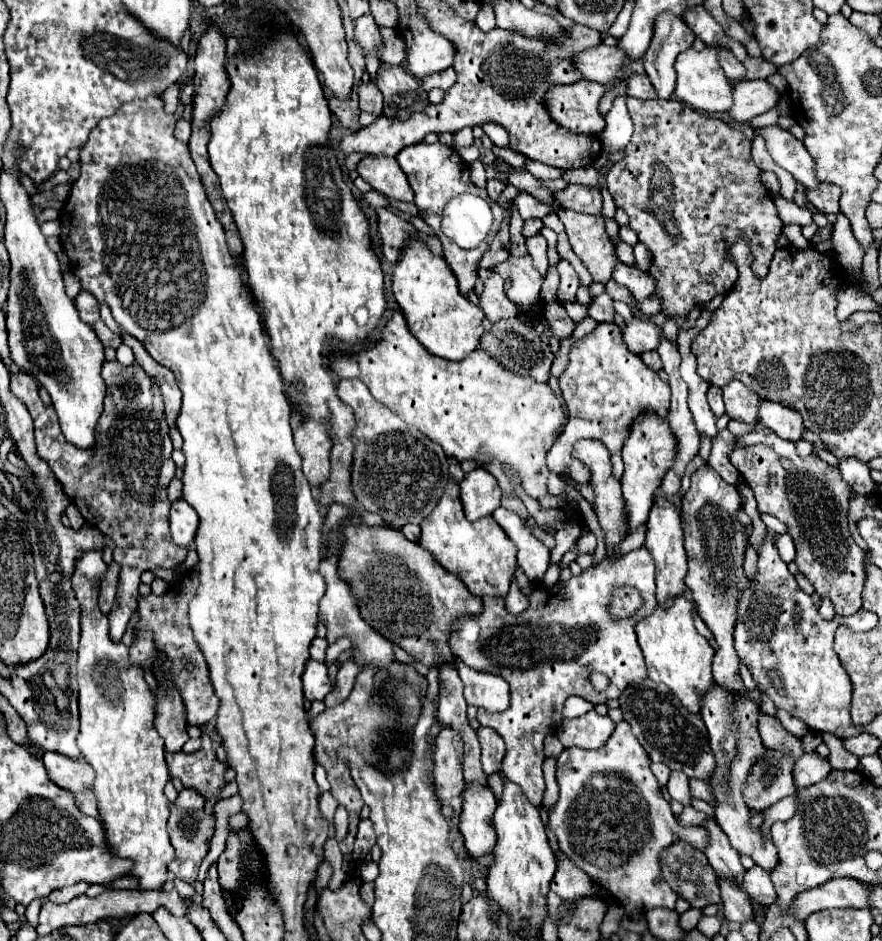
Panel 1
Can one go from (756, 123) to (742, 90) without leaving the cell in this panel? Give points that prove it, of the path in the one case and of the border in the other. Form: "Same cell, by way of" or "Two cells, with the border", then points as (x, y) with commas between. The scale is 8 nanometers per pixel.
Two cells, with the border (749, 124), (757, 116), (764, 114), (769, 110), (772, 110), (775, 106), (777, 106)

